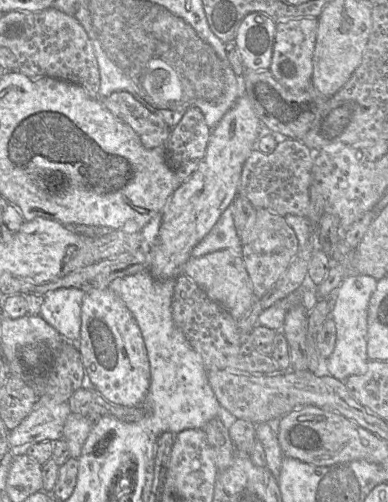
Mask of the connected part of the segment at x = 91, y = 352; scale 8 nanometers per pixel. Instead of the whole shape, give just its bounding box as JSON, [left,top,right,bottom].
[79,287,150,407]

